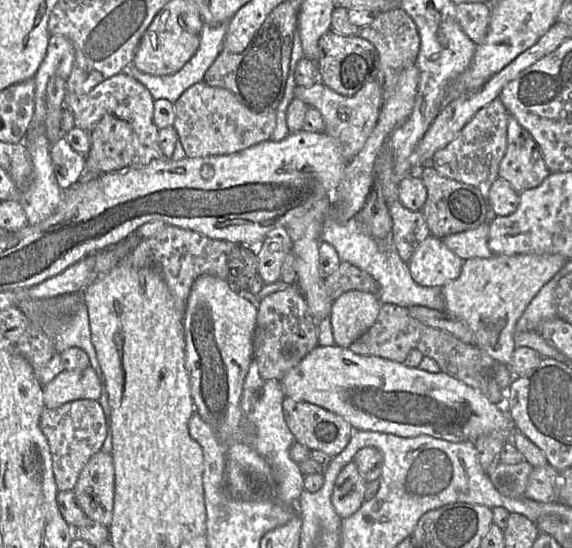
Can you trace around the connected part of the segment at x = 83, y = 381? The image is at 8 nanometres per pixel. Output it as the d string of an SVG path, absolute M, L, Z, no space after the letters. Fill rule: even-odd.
M91 366L65 369L44 386L44 404L47 409L55 409L74 400L98 400L102 392L102 380Z

